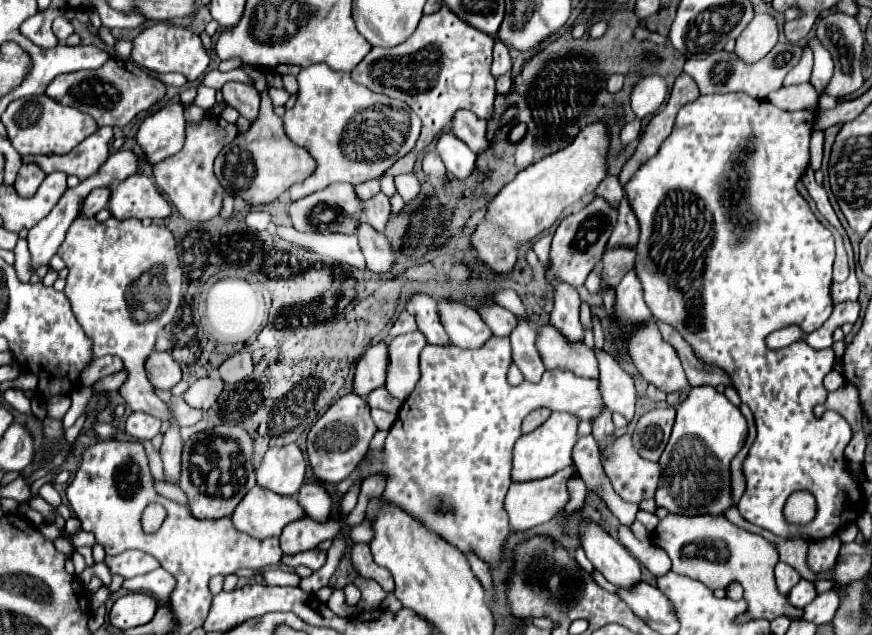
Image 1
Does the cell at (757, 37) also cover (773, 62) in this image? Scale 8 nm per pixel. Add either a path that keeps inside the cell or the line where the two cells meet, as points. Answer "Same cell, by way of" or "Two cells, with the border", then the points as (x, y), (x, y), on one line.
Two cells, with the border (735, 51), (737, 58), (743, 59), (743, 62), (755, 63), (770, 53), (774, 45), (779, 42)

